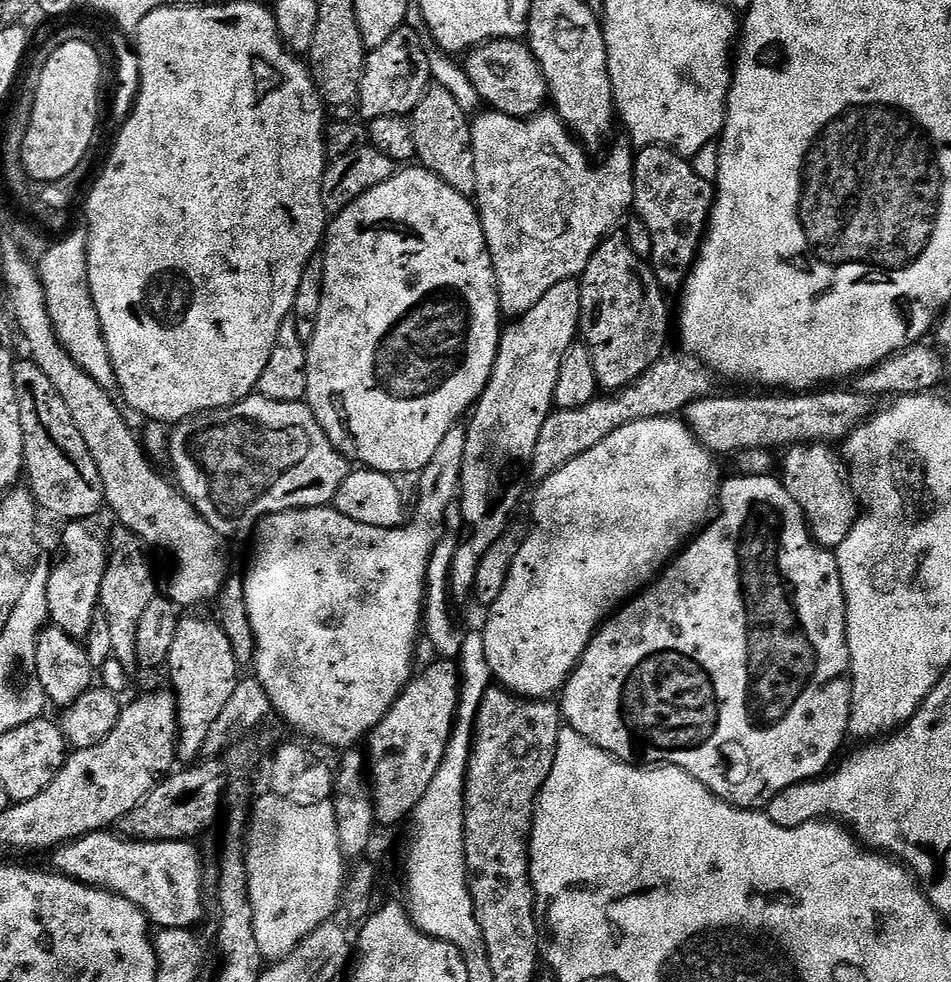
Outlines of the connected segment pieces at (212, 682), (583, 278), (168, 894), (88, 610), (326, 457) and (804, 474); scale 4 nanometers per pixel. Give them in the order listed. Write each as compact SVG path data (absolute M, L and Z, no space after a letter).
M188 614L181 619L166 665L168 680L172 683L170 691L176 698L176 755L184 766L195 765L201 759L200 751L207 749L218 714L226 710L226 702L230 702L242 676L241 665L234 658L234 650L230 650L226 630L222 630L215 619L203 620L196 615L200 614Z
M613 234L603 240L594 250L586 270L578 278L580 286L580 331L582 343L594 358L596 383L605 393L615 394L634 384L639 376L646 374L654 362L665 355L668 344L668 304L666 293L654 278L649 261L638 258L630 250L630 242L623 234Z
M111 831L91 832L53 851L52 864L57 873L68 876L78 884L88 884L103 892L112 892L126 902L138 906L157 929L186 928L195 929L196 923L204 916L204 872L200 869L200 856L195 843L187 840L150 842L149 840L129 840Z
M68 522L64 528L64 557L55 561L48 579L48 619L55 627L75 638L87 637L94 614L100 606L102 578L108 565L109 549L84 522Z
M253 394L230 408L205 412L185 420L175 425L171 432L175 483L196 507L196 513L221 538L251 533L265 518L277 516L280 512L331 505L338 494L338 486L342 486L350 471L349 461L334 447L330 438L326 438L312 409L304 402L274 402Z
M798 444L783 453L784 489L798 502L804 511L804 518L812 534L812 539L821 548L835 550L854 530L862 515L862 505L852 489L852 481L846 471L845 461L835 447L826 444Z

